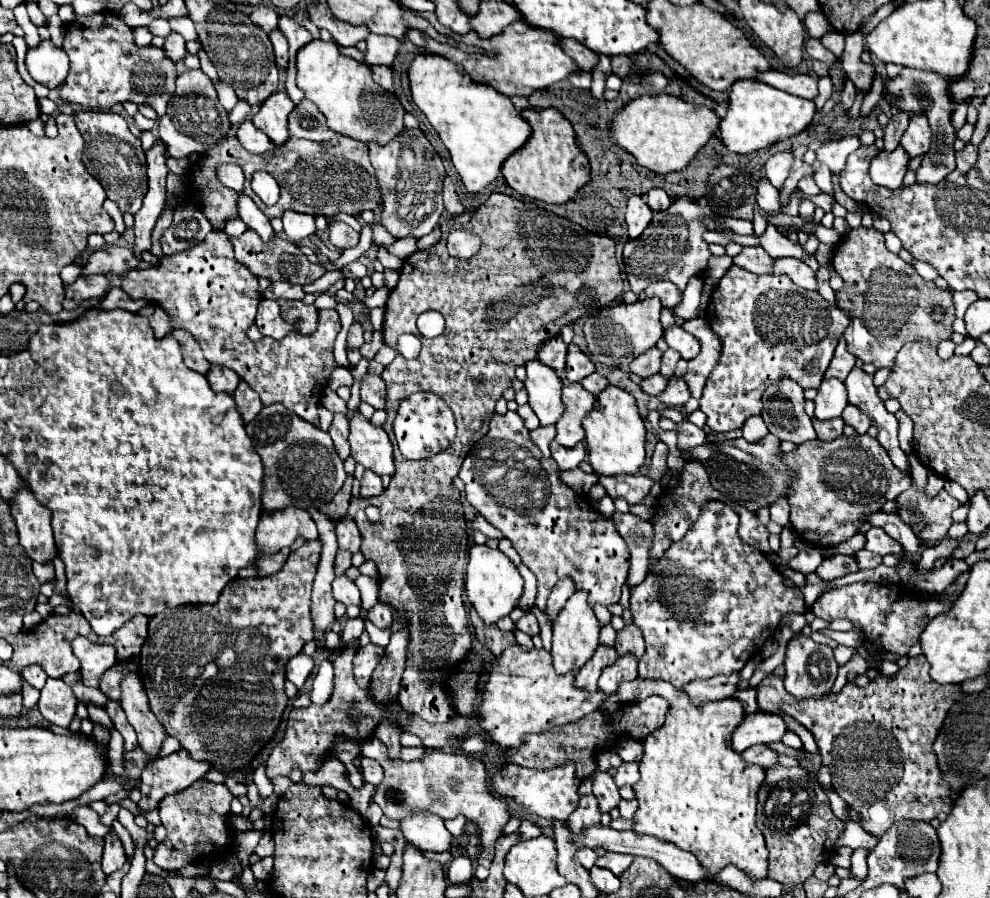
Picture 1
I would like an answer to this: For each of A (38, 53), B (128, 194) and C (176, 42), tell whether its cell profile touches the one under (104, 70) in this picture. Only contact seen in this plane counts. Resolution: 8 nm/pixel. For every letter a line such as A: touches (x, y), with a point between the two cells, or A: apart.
A: touches (69, 65)
B: touches (94, 110)
C: touches (168, 56)

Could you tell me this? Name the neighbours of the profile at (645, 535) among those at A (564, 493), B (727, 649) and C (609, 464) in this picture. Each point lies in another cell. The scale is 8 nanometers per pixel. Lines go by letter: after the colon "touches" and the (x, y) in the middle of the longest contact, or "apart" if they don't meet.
A: touches (626, 546)
B: touches (642, 581)
C: apart

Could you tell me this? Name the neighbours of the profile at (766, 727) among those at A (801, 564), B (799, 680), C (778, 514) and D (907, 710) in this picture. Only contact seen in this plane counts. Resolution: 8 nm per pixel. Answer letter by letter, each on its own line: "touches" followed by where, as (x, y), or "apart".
A: apart
B: apart
C: apart
D: touches (768, 712)

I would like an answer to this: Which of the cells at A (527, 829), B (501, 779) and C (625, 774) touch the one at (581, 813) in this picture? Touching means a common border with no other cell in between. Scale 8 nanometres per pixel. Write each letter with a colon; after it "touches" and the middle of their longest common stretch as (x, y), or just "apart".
A: apart
B: touches (574, 809)
C: apart

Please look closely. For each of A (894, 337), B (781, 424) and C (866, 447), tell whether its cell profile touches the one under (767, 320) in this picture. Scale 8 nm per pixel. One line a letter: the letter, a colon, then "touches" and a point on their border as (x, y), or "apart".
A: touches (849, 317)
B: touches (775, 382)
C: apart

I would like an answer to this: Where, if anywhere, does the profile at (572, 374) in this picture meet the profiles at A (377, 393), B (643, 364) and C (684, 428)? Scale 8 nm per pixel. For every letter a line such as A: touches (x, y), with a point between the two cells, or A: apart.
A: apart
B: apart
C: apart

